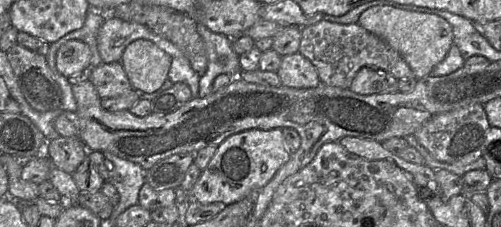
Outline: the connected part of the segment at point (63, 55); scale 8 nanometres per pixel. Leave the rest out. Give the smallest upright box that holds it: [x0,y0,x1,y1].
[56,40,91,78]

